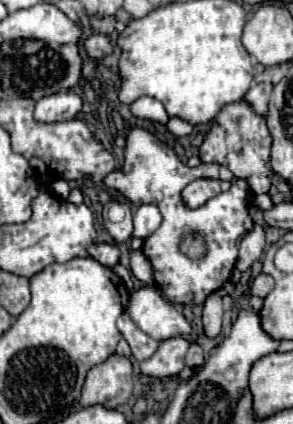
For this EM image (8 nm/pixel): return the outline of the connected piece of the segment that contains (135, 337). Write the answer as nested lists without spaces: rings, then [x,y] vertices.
[[[124,313],[120,319],[118,319],[118,329],[120,333],[124,335],[124,339],[128,341],[130,349],[132,349],[132,355],[138,359],[138,361],[144,361],[148,357],[152,357],[158,349],[158,341],[154,341],[152,337],[148,337],[144,331],[138,329],[138,325],[130,319],[128,313]]]

